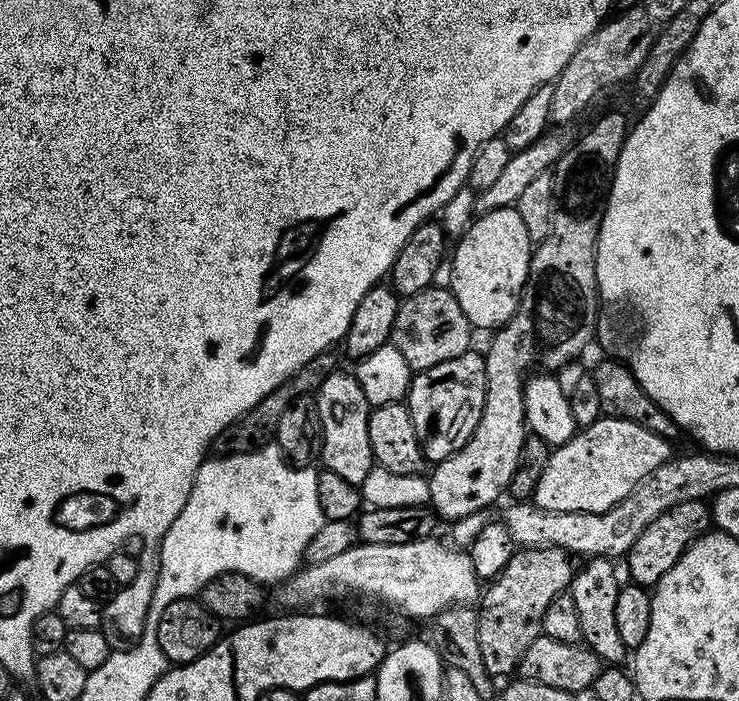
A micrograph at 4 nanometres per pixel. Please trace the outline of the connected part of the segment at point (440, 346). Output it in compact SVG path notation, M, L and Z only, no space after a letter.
M433 286L401 299L390 342L412 369L424 372L430 366L438 366L438 362L450 362L450 358L469 352L473 347L472 335L472 324L462 314L462 306L458 306L458 298L454 298L451 288Z

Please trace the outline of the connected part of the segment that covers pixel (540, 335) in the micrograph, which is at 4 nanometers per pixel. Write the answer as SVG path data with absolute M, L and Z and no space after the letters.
M610 112L602 117L576 145L569 147L556 161L552 172L554 198L556 199L556 217L550 234L535 245L528 271L528 280L520 296L520 305L516 313L495 333L496 336L483 353L486 362L486 402L482 418L474 434L450 458L439 461L427 477L430 486L430 507L441 521L455 522L475 512L484 512L501 495L508 491L510 478L518 470L522 454L526 425L524 422L524 382L525 374L531 373L537 364L540 370L559 370L573 363L576 356L588 343L593 343L596 334L598 315L598 293L596 291L596 243L600 237L600 219L604 217L604 208L608 205L608 191L612 189L612 176L616 172L616 163L624 145L624 139L630 131L630 120L620 112Z

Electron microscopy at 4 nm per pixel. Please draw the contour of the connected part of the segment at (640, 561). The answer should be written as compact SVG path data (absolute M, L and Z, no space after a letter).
M691 500L690 502L678 502L678 506L670 506L642 534L638 534L638 539L634 546L630 546L626 557L628 563L627 579L633 584L640 584L646 589L651 589L682 558L682 554L688 549L699 536L704 535L713 527L711 507L704 500Z

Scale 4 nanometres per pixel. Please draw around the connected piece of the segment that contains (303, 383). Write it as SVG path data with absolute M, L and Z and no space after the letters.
M326 351L310 358L310 362L306 362L306 366L302 366L302 370L298 370L290 378L286 378L282 382L282 386L270 390L270 394L266 394L266 398L262 398L262 402L258 402L258 406L254 406L249 412L242 414L226 430L222 430L222 434L218 434L214 445L215 451L220 454L253 452L273 443L278 430L278 422L282 419L282 414L286 414L288 407L298 398L315 394L322 386L322 382L326 382L326 378L330 378L330 374L337 371L338 364L332 355L331 351Z

